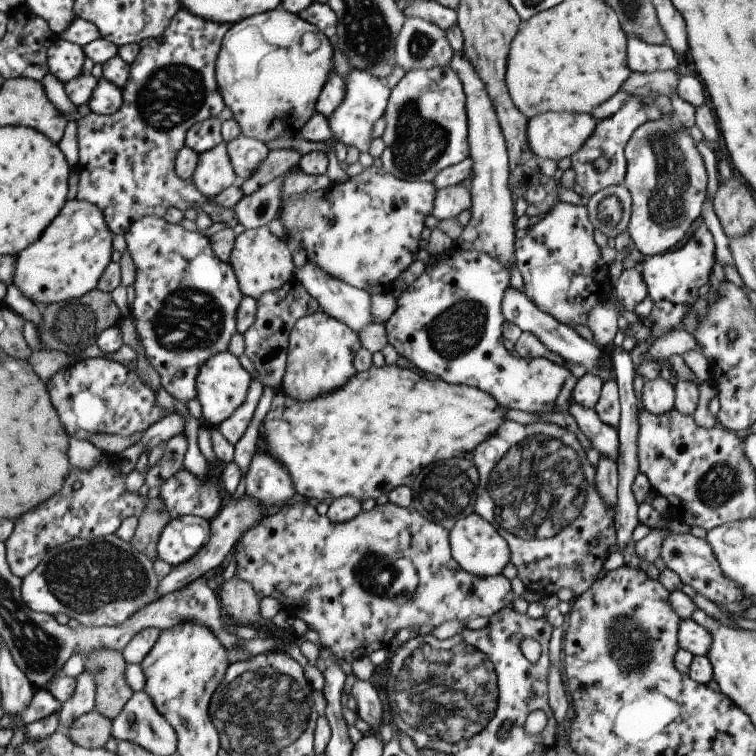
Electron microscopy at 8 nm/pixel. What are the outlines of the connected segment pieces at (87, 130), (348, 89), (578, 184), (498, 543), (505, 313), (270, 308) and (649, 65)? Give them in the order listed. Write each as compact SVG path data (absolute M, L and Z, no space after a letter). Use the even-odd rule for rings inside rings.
M180 7L169 20L161 38L149 38L138 43L139 52L129 65L127 80L121 88L121 105L117 110L107 115L91 112L87 116L75 116L79 170L75 199L97 206L111 234L125 234L125 228L145 214L162 217L169 207L175 207L181 212L187 208L199 208L207 213L213 223L221 222L229 228L238 223L233 207L219 206L212 197L204 197L191 179L179 179L174 173L175 156L184 147L186 133L197 122L217 117L224 108L213 72L221 38L231 26L201 20Z
M350 68L349 74L344 79L345 92L341 104L327 116L327 126L333 136L334 143L341 142L358 153L368 153L371 138L371 128L378 118L383 117L390 90L377 76L367 70Z
M629 95L625 103L615 113L607 118L603 118L603 120L596 121L595 128L593 128L593 132L589 134L585 143L581 144L581 148L577 152L573 152L573 155L569 156L571 160L570 168L575 173L575 182L572 187L575 194L578 194L580 197L590 197L598 190L609 185L623 184L626 173L624 147L627 145L631 134L641 124L649 120L657 120L661 116L662 113L652 102L639 100L637 97ZM599 157L606 159L609 166L602 174L592 170L593 162Z
M469 514L461 518L448 531L450 556L464 572L477 577L500 575L503 568L510 562L510 553L505 540L488 521L482 520L477 514Z
M508 286L502 294L500 304L501 314L505 321L510 322L522 331L533 333L549 352L559 355L567 367L580 365L585 368L586 373L595 374L603 383L611 376L609 366L605 369L600 362L601 350L591 340L585 340L575 333L570 326L557 322L549 314L541 312L522 292Z
M293 276L280 289L263 293L256 298L257 308L254 321L242 334L244 354L253 363L254 374L263 387L274 390L280 385L286 364L288 334L296 320L319 310L317 301L309 296L305 287Z
M634 35L627 36L625 64L630 72L637 73L674 71L678 66L675 54L666 43L664 45L649 45Z

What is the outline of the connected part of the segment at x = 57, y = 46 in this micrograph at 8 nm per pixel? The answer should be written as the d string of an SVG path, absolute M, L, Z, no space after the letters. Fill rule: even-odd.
M59 38L47 48L46 56L48 73L61 83L80 75L85 62L81 47Z

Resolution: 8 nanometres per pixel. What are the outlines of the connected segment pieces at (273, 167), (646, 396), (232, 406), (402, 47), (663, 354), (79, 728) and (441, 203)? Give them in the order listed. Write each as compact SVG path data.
M295 150L269 151L267 157L261 162L261 165L256 168L256 172L247 180L239 182L242 196L251 194L255 189L271 182L276 176L287 173L298 165L297 160L299 158L301 158L301 154L295 152Z
M653 378L643 384L641 394L641 404L649 414L665 414L673 406L673 385L672 381L663 380L662 378Z
M227 350L210 356L199 368L196 377L196 400L201 408L201 420L208 427L217 426L226 420L245 401L251 374L240 366L237 357Z
M407 17L394 43L393 60L404 72L446 68L452 52L443 30L421 18Z
M673 328L665 332L661 338L654 339L644 357L667 363L669 356L680 356L689 350L698 350L693 336L687 334L683 328Z
M93 710L75 718L65 734L76 746L99 749L110 738L110 721Z
M460 183L437 189L431 215L439 221L455 219L459 212L470 207L470 202L470 192Z

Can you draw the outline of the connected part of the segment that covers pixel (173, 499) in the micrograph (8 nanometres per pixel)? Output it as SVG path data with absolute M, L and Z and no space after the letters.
M182 467L159 486L159 498L170 519L194 515L210 522L221 506L217 483L209 475L201 482Z

